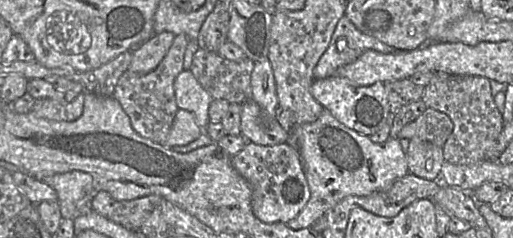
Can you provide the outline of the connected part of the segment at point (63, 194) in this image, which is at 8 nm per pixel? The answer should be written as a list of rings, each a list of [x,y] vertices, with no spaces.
[[[79,171],[55,174],[43,181],[55,189],[61,215],[65,219],[75,219],[80,215],[79,202],[93,189],[92,176]]]

